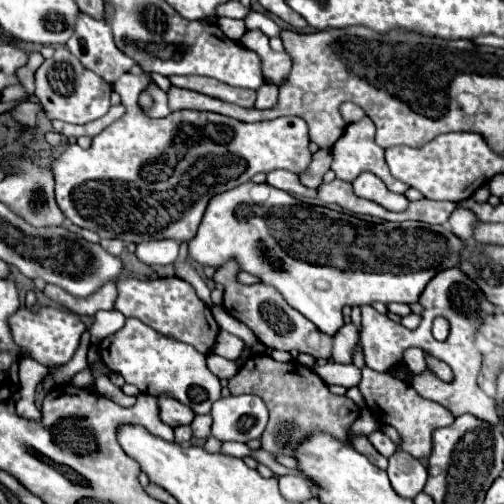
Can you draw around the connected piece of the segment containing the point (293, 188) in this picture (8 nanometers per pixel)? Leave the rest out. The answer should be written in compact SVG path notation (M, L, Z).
M274 170L266 176L266 182L278 190L284 190L284 192L290 192L290 194L297 196L316 197L318 191L308 190L300 184L300 180L297 174L288 170Z

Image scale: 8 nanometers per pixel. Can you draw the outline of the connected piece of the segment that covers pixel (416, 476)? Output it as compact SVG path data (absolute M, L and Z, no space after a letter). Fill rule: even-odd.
M394 452L388 464L388 478L392 482L392 488L408 500L414 500L416 494L424 490L428 472L426 466L420 464L420 460L412 458L408 452Z

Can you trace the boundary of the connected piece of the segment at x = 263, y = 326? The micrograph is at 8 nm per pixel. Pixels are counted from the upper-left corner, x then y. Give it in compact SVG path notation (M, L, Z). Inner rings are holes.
M228 260L228 264L220 266L214 274L214 282L220 282L224 286L224 308L230 316L246 324L252 332L256 332L256 338L274 350L298 350L306 352L314 358L324 358L330 360L332 352L332 338L328 334L322 334L308 318L304 318L300 312L292 310L292 306L276 292L276 288L270 288L268 284L252 284L246 286L238 282L238 264L236 260Z

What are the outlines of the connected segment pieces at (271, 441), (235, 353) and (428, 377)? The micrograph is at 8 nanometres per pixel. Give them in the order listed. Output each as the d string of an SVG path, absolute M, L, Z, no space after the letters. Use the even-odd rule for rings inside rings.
M266 354L250 356L244 366L228 380L230 392L236 394L254 394L260 396L270 412L268 428L264 430L260 442L262 450L272 454L292 454L292 450L310 434L310 432L326 432L342 440L346 428L358 418L360 410L348 396L336 396L328 390L326 382L320 376L298 362L280 364Z
M220 330L212 352L229 360L236 360L242 354L245 344L238 336Z
M446 268L444 272L438 272L428 282L428 288L424 288L418 302L424 306L424 312L422 312L422 322L416 328L416 340L420 340L420 348L424 352L440 358L442 362L446 362L452 368L454 382L440 380L428 368L423 373L414 375L414 378L413 373L404 368L394 368L391 375L403 381L412 380L410 384L420 396L442 404L446 410L452 412L452 416L472 414L480 420L486 420L488 424L498 424L498 414L496 414L494 400L490 396L486 396L476 384L482 356L474 346L474 334L476 334L476 328L480 326L480 318L496 312L496 308L486 300L486 296L480 292L480 288L470 278L466 278L466 274L462 274L458 268ZM436 316L444 316L450 322L450 336L444 342L434 340L434 336L430 332L432 320Z

